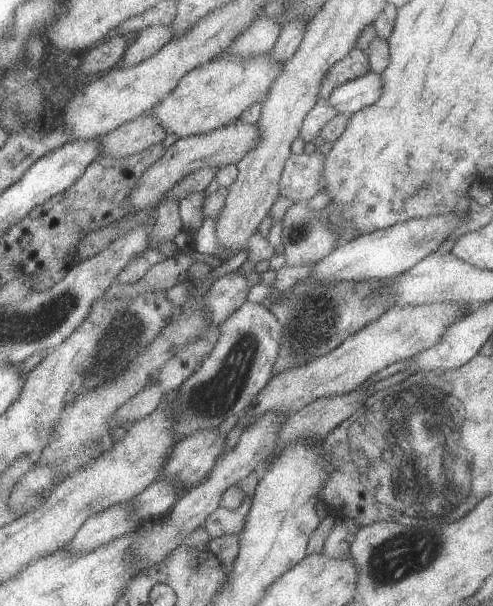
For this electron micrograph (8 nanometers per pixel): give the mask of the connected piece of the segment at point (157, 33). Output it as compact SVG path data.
M157 25L145 28L130 42L121 66L131 68L155 56L166 44L175 38L175 30L171 26Z

